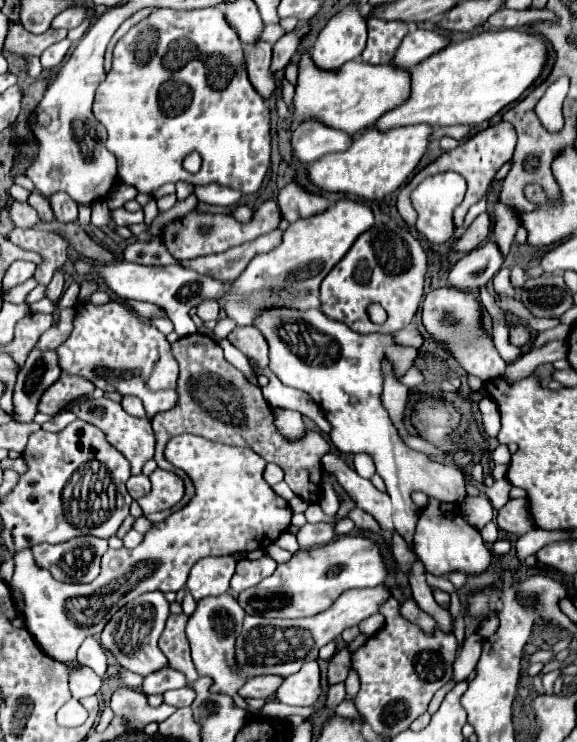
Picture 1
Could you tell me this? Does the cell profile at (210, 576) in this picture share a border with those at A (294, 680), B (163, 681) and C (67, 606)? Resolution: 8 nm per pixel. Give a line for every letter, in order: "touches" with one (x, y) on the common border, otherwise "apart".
A: apart
B: apart
C: touches (198, 561)

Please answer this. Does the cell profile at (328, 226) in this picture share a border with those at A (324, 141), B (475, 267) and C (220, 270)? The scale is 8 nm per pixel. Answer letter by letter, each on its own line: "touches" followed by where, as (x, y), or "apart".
A: apart
B: apart
C: touches (255, 256)

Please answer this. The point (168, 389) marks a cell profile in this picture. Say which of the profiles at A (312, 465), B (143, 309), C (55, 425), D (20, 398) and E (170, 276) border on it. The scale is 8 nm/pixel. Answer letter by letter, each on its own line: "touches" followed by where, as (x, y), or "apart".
A: touches (176, 386)
B: touches (133, 310)
C: apart
D: touches (58, 361)
E: touches (90, 279)

